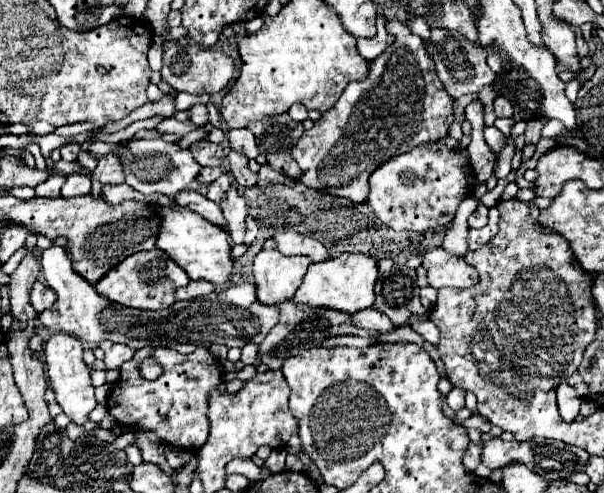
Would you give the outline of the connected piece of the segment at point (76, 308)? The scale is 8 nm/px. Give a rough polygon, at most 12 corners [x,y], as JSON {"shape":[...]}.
{"shape":[[42,252],[50,330],[134,350],[260,344],[278,306],[248,282],[144,312],[114,304]]}

